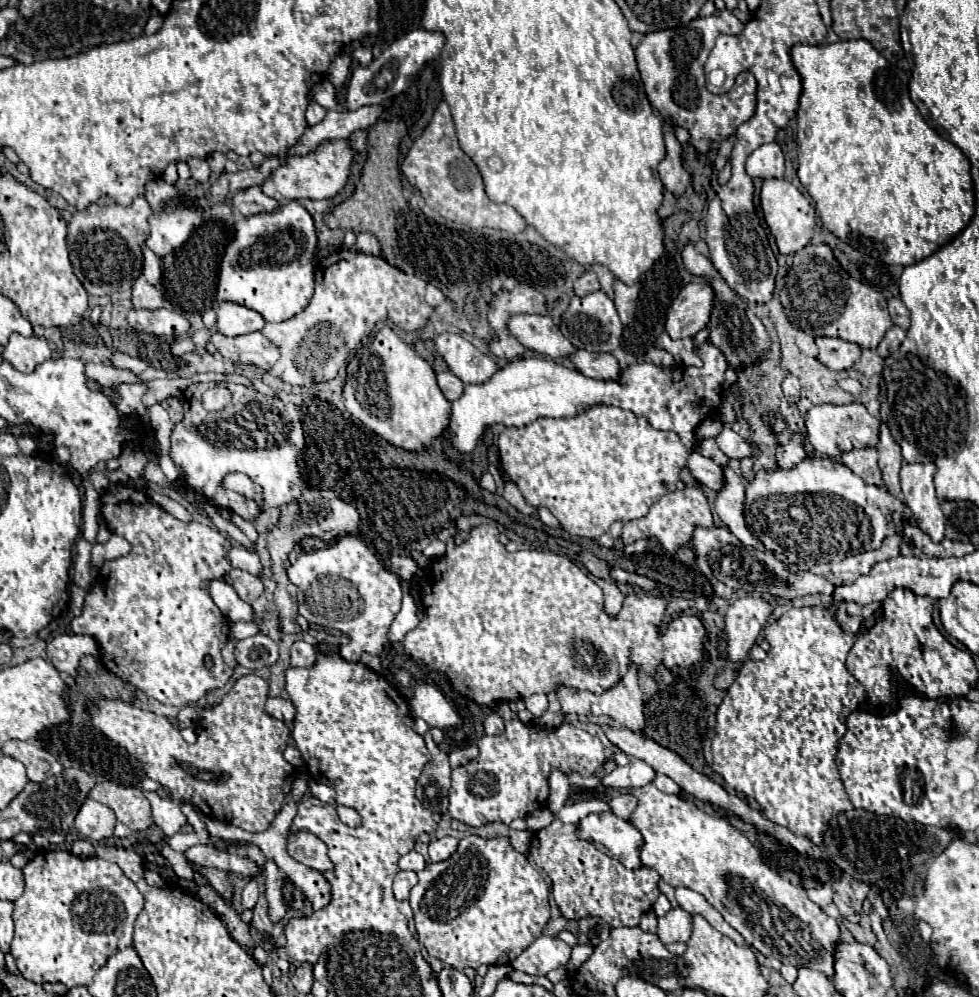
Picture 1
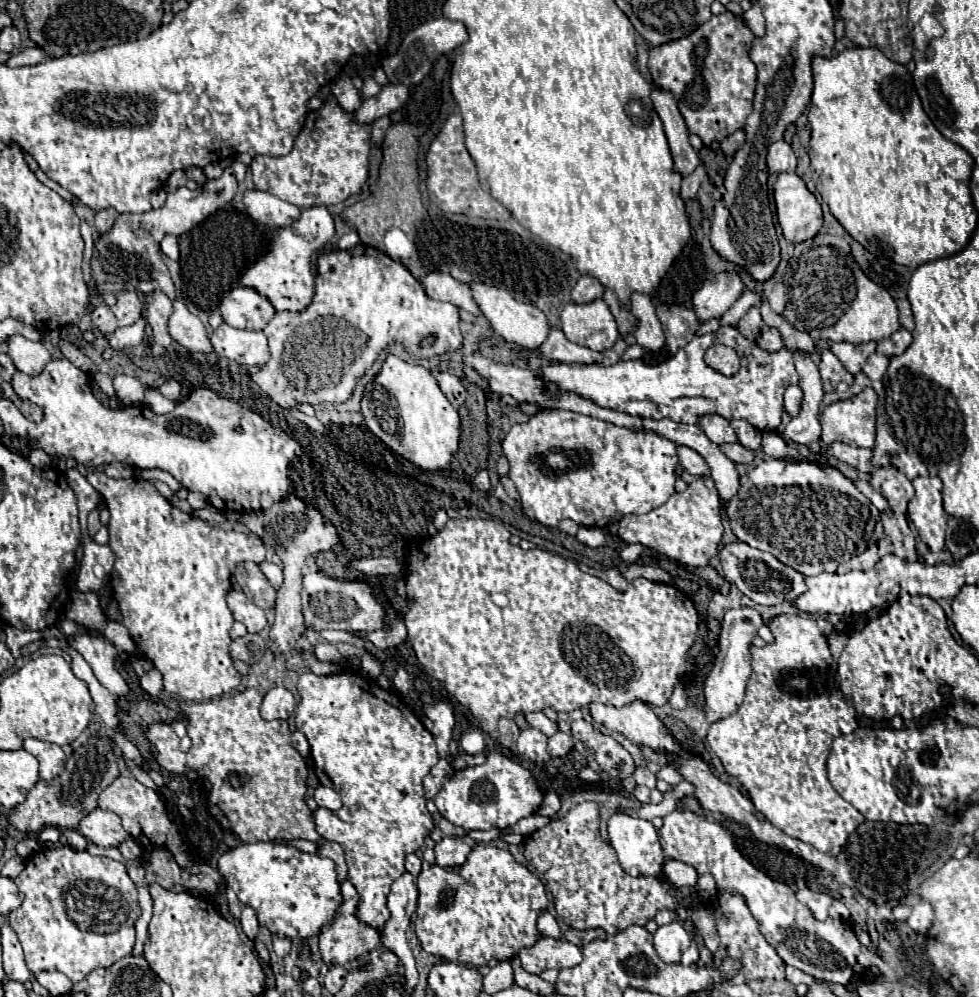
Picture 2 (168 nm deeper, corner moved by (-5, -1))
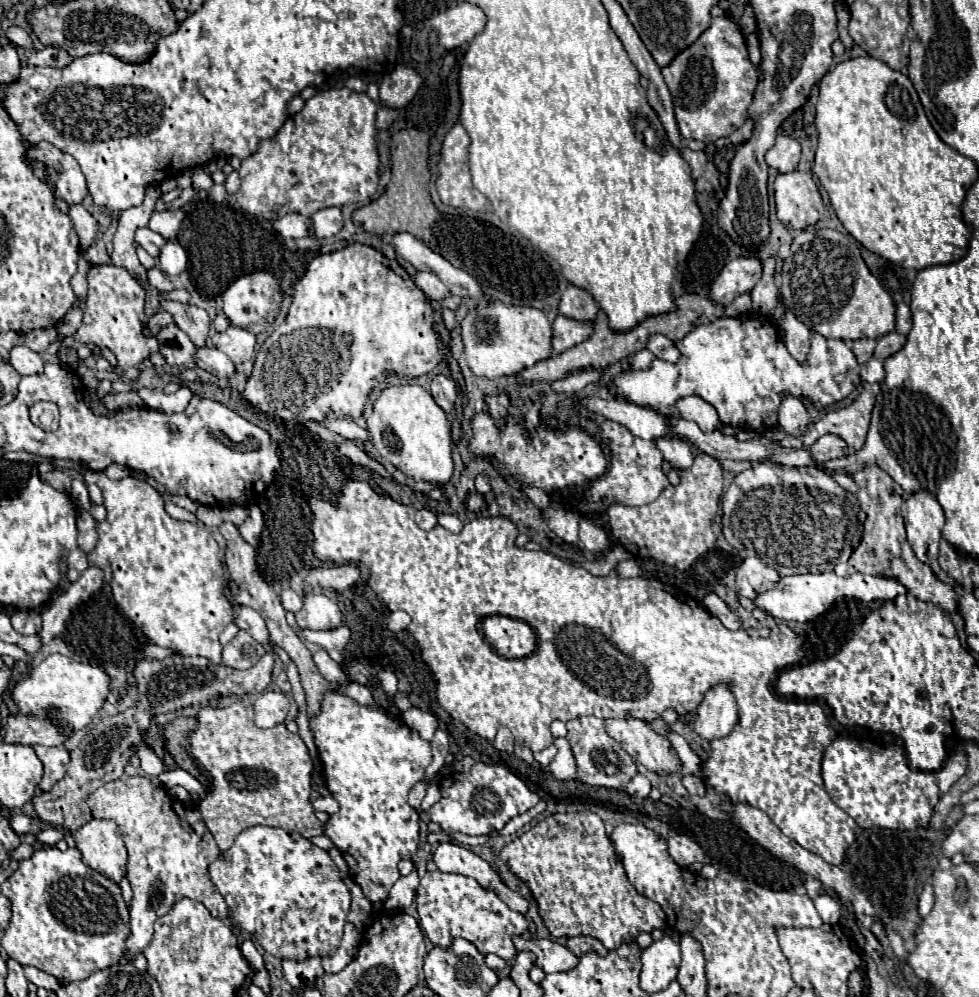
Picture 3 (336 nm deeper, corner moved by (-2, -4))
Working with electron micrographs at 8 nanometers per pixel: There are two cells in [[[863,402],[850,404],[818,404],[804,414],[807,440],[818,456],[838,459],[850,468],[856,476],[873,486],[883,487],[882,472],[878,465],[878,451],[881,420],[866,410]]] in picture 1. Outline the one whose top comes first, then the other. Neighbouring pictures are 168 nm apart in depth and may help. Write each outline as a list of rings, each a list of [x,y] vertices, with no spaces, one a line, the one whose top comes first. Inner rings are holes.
[[[861,401],[839,405],[824,403],[804,414],[807,440],[818,456],[838,459],[844,452],[877,446],[881,420],[872,416],[864,405]]]
[[[875,447],[859,448],[840,454],[838,460],[850,468],[856,476],[873,486],[883,487],[882,472],[878,465],[878,451]]]

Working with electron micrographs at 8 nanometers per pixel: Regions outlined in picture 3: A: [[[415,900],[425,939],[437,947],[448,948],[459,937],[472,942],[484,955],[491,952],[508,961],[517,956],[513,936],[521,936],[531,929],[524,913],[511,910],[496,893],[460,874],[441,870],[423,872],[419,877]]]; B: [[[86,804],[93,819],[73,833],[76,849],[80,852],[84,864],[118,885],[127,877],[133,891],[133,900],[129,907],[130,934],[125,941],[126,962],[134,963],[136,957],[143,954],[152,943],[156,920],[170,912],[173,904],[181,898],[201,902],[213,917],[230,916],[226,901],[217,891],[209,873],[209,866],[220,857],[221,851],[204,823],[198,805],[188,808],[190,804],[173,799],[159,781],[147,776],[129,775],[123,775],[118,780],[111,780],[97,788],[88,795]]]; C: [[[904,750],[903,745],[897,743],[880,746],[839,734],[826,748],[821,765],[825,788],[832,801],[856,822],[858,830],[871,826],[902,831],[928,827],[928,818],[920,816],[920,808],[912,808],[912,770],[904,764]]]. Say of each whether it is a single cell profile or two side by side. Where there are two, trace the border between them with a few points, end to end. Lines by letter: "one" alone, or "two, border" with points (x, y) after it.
A: one
B: two, border (93, 819), (111, 819), (119, 828), (127, 854), (126, 876)
C: one

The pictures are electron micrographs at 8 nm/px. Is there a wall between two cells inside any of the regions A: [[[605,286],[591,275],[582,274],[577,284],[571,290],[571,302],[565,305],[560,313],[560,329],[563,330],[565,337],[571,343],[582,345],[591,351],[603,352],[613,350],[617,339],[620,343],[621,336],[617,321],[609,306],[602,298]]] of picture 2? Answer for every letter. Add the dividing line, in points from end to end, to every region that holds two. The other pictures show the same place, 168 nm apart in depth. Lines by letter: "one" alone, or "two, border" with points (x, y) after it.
A: two, border (601, 298), (595, 298), (589, 302), (571, 302)

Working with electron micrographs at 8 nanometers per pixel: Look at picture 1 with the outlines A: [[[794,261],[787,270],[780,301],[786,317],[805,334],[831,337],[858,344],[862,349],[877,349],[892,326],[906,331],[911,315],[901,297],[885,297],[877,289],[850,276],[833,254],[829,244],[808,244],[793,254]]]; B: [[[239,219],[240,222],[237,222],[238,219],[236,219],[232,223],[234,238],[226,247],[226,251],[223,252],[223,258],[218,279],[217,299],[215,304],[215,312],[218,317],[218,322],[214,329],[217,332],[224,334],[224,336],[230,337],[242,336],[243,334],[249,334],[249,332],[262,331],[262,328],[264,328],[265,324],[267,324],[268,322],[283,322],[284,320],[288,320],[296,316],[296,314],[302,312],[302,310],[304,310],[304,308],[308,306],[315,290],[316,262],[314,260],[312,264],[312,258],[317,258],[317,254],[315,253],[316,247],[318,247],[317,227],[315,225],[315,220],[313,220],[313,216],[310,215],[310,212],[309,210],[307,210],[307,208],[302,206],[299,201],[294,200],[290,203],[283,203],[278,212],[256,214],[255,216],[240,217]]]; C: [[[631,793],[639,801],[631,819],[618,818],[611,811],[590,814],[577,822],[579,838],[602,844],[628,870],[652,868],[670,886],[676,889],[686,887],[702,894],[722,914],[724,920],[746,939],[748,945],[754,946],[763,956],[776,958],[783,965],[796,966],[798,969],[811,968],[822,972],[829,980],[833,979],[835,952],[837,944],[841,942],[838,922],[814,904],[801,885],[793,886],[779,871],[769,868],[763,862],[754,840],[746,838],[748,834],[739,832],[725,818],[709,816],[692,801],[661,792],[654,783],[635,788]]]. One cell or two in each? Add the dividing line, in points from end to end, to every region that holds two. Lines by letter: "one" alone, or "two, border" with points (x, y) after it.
A: two, border (888, 298), (886, 300), (886, 307), (889, 318), (895, 325)
B: two, border (216, 302), (233, 300), (244, 304), (257, 311), (267, 322)
C: two, border (631, 819), (631, 823), (640, 832), (643, 840), (639, 851), (639, 858), (643, 866)

